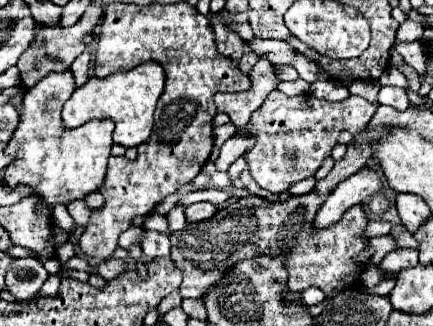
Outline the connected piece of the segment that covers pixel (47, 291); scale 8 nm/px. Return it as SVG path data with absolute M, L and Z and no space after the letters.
M60 271L55 275L50 275L47 281L42 286L41 290L31 300L24 302L20 301L17 302L19 302L20 304L28 304L39 297L56 295L59 291L60 279L62 278L61 272L62 271Z

